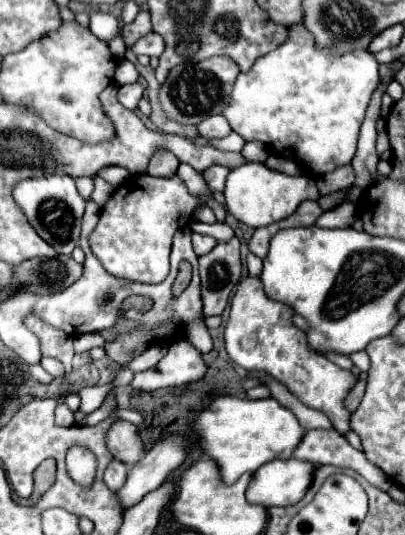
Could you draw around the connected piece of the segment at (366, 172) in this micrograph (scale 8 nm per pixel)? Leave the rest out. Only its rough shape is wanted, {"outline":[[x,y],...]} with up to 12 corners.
{"outline":[[380,79],[360,129],[352,159],[356,185],[370,185],[380,161],[376,121],[388,83]]}

